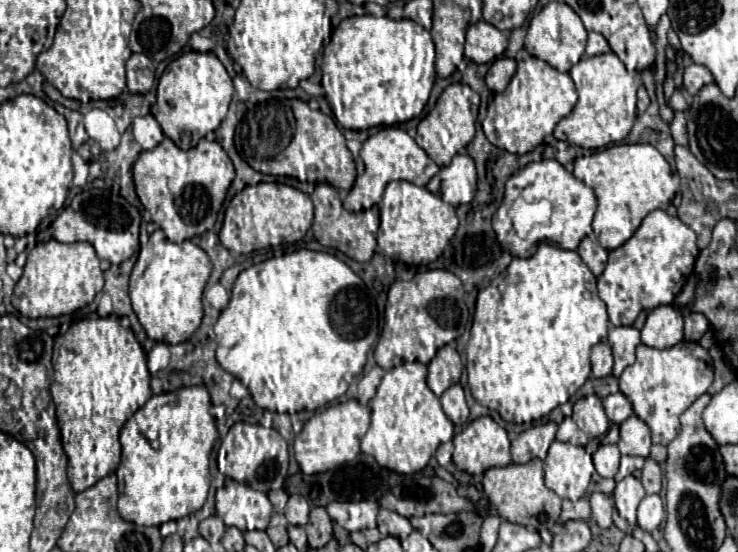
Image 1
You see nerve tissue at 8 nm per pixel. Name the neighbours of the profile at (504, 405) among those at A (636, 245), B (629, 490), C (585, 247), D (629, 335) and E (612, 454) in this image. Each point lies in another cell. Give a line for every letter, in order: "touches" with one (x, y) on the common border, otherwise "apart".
A: touches (603, 301)
B: apart
C: touches (585, 263)
D: touches (607, 332)
E: apart

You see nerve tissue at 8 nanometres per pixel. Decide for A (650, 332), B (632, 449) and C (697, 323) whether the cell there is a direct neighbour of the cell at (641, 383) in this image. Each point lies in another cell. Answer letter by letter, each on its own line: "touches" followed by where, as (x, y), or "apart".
A: touches (661, 348)
B: touches (647, 426)
C: touches (691, 340)

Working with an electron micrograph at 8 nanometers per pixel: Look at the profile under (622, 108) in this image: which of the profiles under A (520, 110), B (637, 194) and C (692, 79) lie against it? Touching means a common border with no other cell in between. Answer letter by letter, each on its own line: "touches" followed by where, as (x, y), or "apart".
A: touches (571, 108)
B: touches (600, 148)
C: apart

